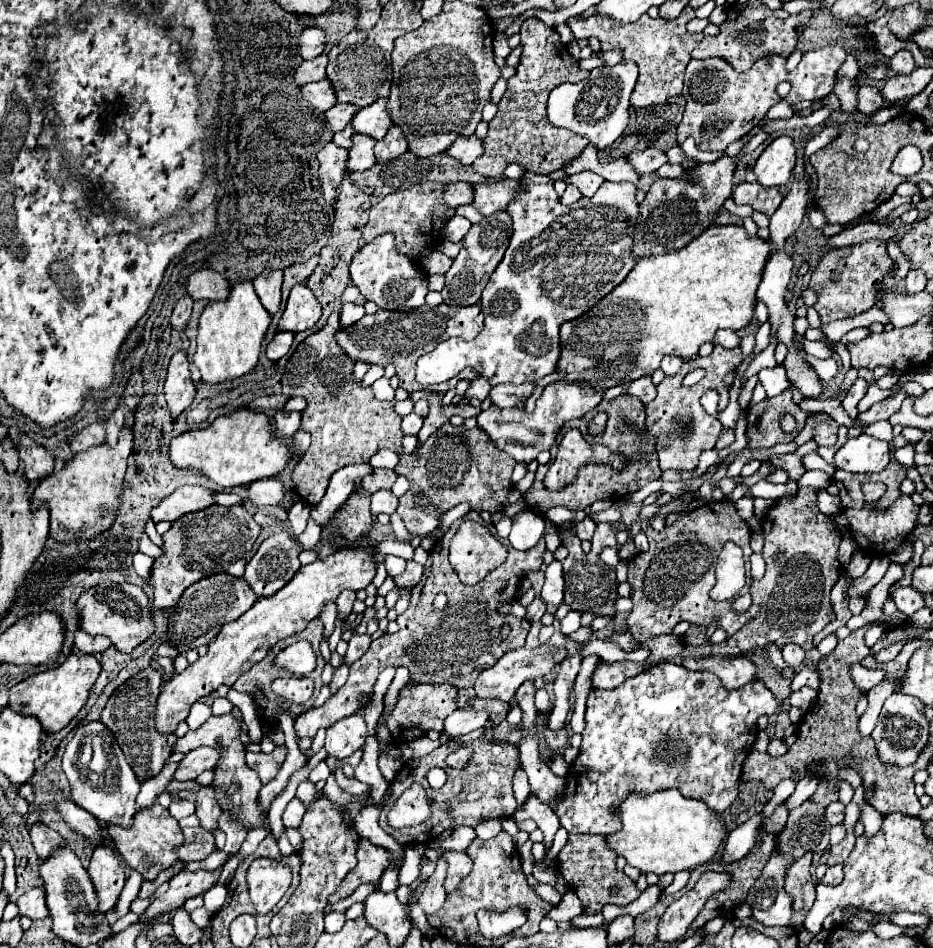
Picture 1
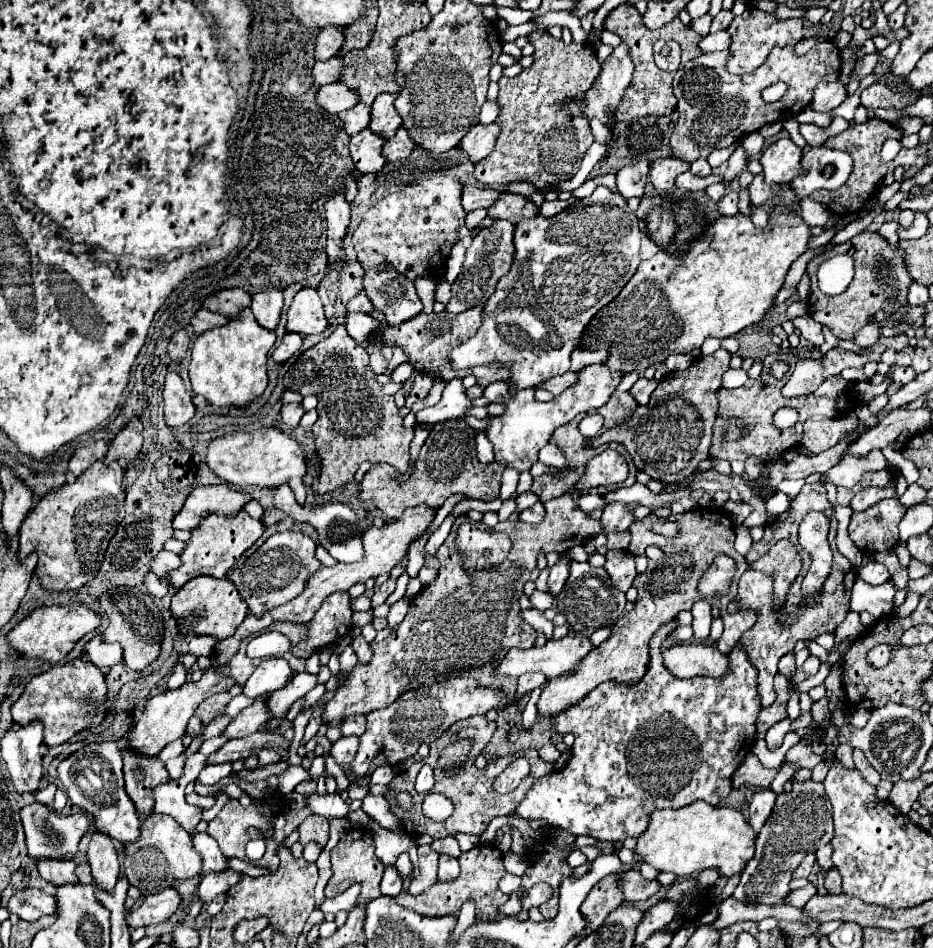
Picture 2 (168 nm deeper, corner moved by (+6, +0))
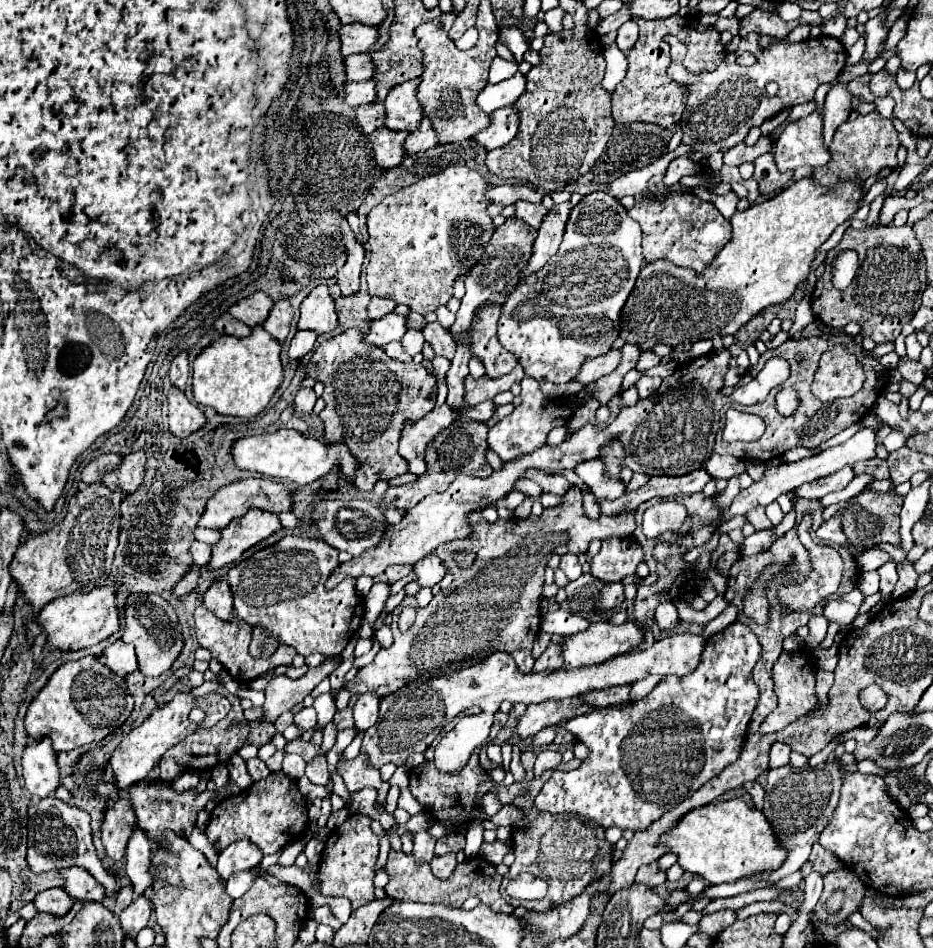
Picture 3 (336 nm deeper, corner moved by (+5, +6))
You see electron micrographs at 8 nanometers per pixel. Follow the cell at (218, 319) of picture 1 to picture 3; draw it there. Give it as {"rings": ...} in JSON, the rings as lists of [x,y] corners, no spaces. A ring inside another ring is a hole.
{"rings":[[[262,325],[252,327],[248,337],[220,335],[204,347],[192,365],[194,399],[200,405],[210,405],[222,415],[254,417],[258,415],[282,383],[280,343],[264,331]]]}

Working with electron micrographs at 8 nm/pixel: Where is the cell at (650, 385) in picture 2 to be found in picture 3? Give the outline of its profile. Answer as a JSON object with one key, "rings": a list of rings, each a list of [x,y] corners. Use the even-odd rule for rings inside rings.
{"rings":[[[640,377],[638,379],[638,383],[636,383],[636,389],[638,389],[638,395],[640,395],[640,399],[644,399],[644,397],[650,397],[658,387],[660,387],[660,383],[662,383],[662,379],[660,377]]]}

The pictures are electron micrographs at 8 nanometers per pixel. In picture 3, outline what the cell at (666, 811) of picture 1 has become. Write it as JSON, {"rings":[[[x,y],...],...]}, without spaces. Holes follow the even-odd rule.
{"rings":[[[742,799],[716,801],[692,809],[662,835],[660,845],[666,845],[678,857],[678,865],[684,871],[700,875],[710,885],[738,881],[756,871],[778,869],[786,859],[786,849],[776,843],[762,811],[746,805]]]}

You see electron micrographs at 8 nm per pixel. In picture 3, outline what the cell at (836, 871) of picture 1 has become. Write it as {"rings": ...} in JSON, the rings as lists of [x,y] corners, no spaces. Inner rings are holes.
{"rings":[[[846,867],[824,875],[824,891],[822,891],[822,897],[820,897],[818,905],[814,907],[816,919],[822,919],[822,921],[832,923],[832,925],[838,925],[838,923],[846,921],[852,911],[858,911],[858,907],[860,907],[858,903],[862,901],[864,893],[866,893],[866,887],[862,885],[862,881]],[[840,889],[844,891],[844,905],[836,913],[828,913],[826,901],[834,891],[840,891]]]}

